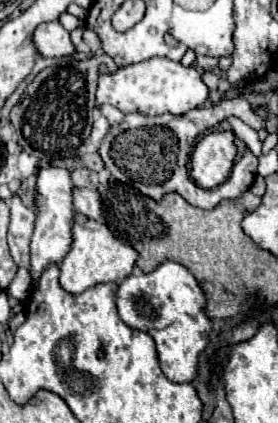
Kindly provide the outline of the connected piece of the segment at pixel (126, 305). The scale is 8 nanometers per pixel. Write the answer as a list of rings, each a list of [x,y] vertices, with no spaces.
[[[164,262],[154,272],[134,272],[118,286],[120,318],[136,330],[148,332],[156,342],[160,368],[170,382],[192,382],[198,376],[198,358],[208,348],[212,320],[206,314],[206,294],[192,272],[178,262]]]

